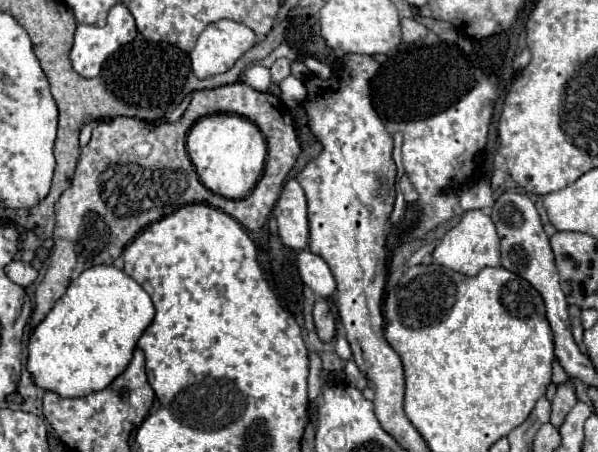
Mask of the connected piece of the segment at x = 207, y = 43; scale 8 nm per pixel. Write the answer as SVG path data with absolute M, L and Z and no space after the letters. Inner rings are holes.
M218 20L200 34L190 52L192 70L198 78L222 74L254 44L256 34L250 28L234 20Z

